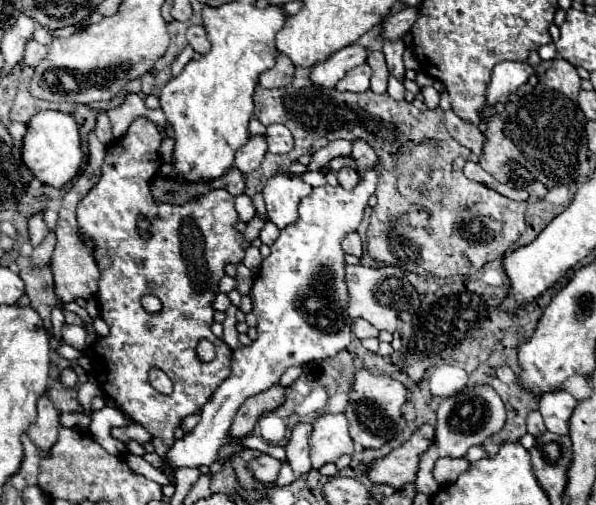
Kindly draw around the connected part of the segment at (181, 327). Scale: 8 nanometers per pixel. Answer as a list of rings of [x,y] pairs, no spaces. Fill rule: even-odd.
[[[136,119],[128,133],[116,139],[106,153],[102,165],[100,181],[88,191],[88,195],[78,203],[76,217],[78,217],[78,233],[84,241],[94,243],[92,257],[100,269],[98,281],[98,307],[100,315],[110,327],[106,337],[98,337],[92,347],[92,367],[96,373],[96,381],[102,387],[104,395],[112,399],[118,409],[130,415],[136,423],[140,423],[148,433],[158,437],[164,445],[174,445],[174,431],[182,423],[184,417],[196,415],[202,411],[202,405],[210,399],[210,395],[218,389],[218,385],[230,375],[230,361],[232,349],[218,339],[210,327],[214,323],[214,309],[212,301],[218,295],[218,283],[226,275],[224,267],[228,263],[240,263],[244,259],[244,235],[238,233],[238,213],[234,209],[234,197],[224,189],[212,189],[206,195],[190,199],[184,205],[170,205],[170,203],[156,203],[150,193],[150,181],[158,173],[162,161],[158,149],[164,139],[174,139],[174,129],[166,123],[164,131],[158,125]],[[138,215],[146,215],[152,221],[152,237],[142,239],[136,231]],[[142,295],[156,295],[163,308],[158,315],[150,315],[142,309],[140,299]],[[200,339],[208,339],[216,347],[216,357],[210,363],[202,363],[196,355],[196,345]],[[152,367],[160,367],[174,383],[174,391],[170,395],[158,393],[150,381],[148,371]]]

